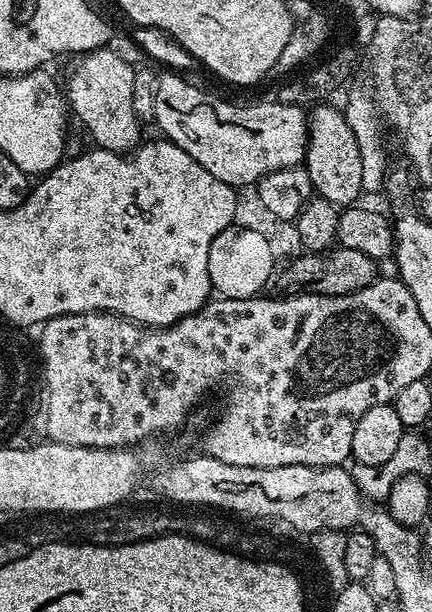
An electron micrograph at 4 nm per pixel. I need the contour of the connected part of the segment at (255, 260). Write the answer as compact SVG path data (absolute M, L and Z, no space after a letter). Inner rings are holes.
M235 224L228 227L212 240L212 248L208 248L208 276L215 295L236 300L257 298L269 282L271 285L275 274L274 250L269 240L250 226Z

